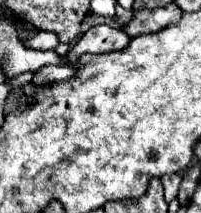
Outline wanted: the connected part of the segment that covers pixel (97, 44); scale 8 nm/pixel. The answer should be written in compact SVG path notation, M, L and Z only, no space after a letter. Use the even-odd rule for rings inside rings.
M97 24L91 26L79 40L77 44L69 50L67 54L67 62L69 64L77 64L77 58L81 54L105 54L105 52L113 52L113 50L123 50L129 44L129 36L119 30L119 28L111 28L109 24Z

